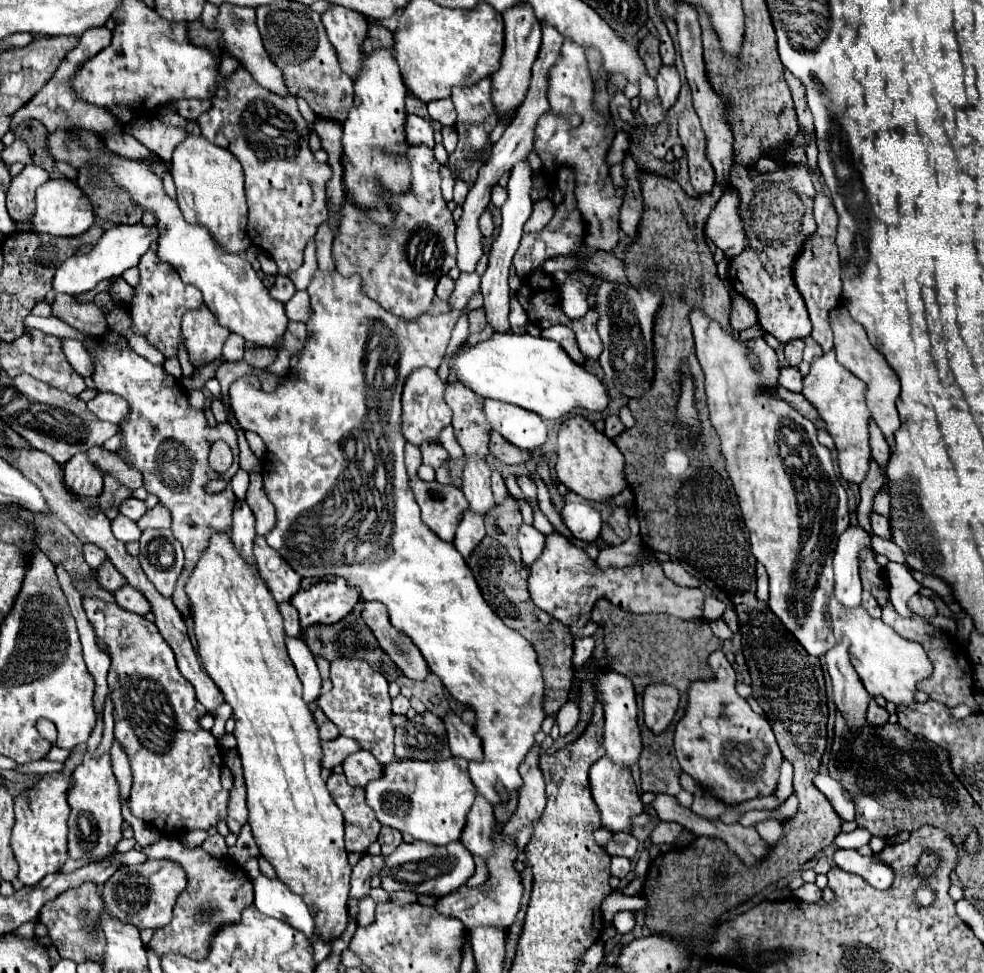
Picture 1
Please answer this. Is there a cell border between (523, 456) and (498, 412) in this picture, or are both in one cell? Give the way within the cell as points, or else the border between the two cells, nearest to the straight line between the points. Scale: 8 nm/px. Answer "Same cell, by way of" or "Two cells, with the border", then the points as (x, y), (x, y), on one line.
Two cells, with the border (493, 431), (502, 434), (514, 446), (531, 451)

